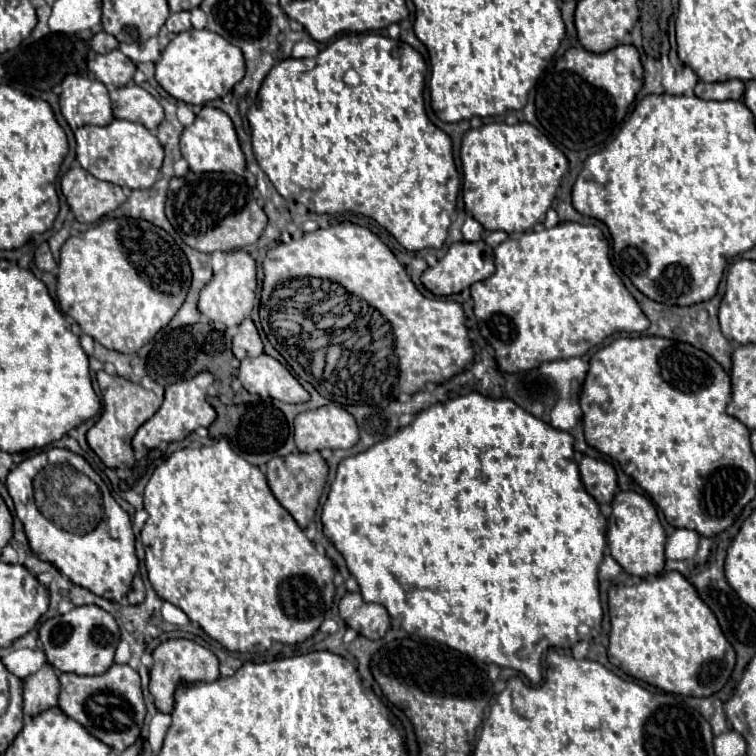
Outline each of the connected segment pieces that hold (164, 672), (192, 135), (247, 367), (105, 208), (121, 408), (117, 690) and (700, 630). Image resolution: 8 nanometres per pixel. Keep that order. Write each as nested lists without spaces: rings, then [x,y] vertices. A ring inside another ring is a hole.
[[[168,639],[154,649],[154,665],[150,669],[150,693],[154,697],[154,705],[162,713],[172,713],[174,709],[174,691],[178,683],[194,683],[194,681],[216,681],[218,675],[218,657],[206,647],[198,645],[190,639]]]
[[[202,107],[202,111],[196,115],[194,123],[184,127],[184,133],[180,137],[180,149],[182,149],[182,157],[188,161],[188,165],[194,173],[234,171],[236,175],[242,175],[246,169],[246,159],[240,149],[232,119],[216,107]]]
[[[264,353],[254,359],[240,361],[238,379],[248,393],[260,395],[262,399],[272,397],[284,403],[306,403],[310,399],[308,391],[288,369]]]
[[[72,167],[60,181],[76,221],[96,223],[126,201],[126,191],[108,181],[100,181],[82,167]]]
[[[98,371],[98,385],[104,399],[104,411],[96,425],[86,433],[88,445],[92,451],[102,459],[102,463],[110,469],[130,469],[134,467],[134,451],[132,451],[132,437],[136,429],[148,421],[160,408],[164,399],[164,387],[156,383],[148,375],[140,377],[140,383],[128,381],[118,375],[108,375],[106,371]]]
[[[112,665],[106,673],[92,677],[62,673],[60,683],[62,689],[58,707],[68,717],[82,723],[94,737],[98,737],[100,741],[104,741],[120,753],[136,741],[142,729],[146,707],[140,689],[140,675],[130,665]]]
[[[678,571],[630,587],[610,587],[608,611],[612,617],[608,659],[624,673],[662,691],[690,697],[710,697],[728,683],[736,651],[724,637],[712,609]]]

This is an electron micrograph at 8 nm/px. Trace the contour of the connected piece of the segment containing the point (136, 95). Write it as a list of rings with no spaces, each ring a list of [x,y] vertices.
[[[124,85],[110,93],[112,97],[112,109],[114,117],[134,121],[144,125],[150,131],[156,131],[156,127],[164,119],[162,105],[142,87],[138,85]]]

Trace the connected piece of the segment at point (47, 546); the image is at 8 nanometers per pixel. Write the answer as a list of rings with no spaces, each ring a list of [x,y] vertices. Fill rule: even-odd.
[[[46,451],[36,453],[32,457],[24,459],[6,477],[6,487],[10,491],[10,497],[14,499],[16,515],[24,523],[24,531],[26,531],[32,551],[38,553],[38,557],[42,561],[48,561],[56,569],[60,569],[60,573],[64,573],[72,583],[78,583],[80,587],[86,587],[88,591],[94,591],[96,595],[100,595],[104,599],[120,601],[128,593],[132,579],[138,571],[134,533],[132,533],[132,523],[130,523],[128,513],[114,501],[107,485],[101,477],[94,473],[94,469],[86,463],[86,459],[84,459],[84,469],[82,469],[82,457],[78,459],[78,455],[68,451],[68,463],[78,465],[80,471],[86,471],[86,475],[98,485],[100,493],[102,493],[102,506],[105,509],[106,519],[102,519],[102,523],[94,531],[90,531],[90,535],[74,535],[70,531],[62,531],[62,529],[54,527],[54,523],[50,523],[38,511],[38,507],[34,503],[34,489],[32,489],[34,475],[46,465],[46,461],[48,461]]]

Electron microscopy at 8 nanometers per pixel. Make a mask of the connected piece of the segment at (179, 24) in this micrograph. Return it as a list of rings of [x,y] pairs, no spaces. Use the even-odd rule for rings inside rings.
[[[180,11],[180,13],[172,13],[166,21],[166,29],[170,33],[182,33],[182,31],[190,31],[190,13],[188,11]]]

